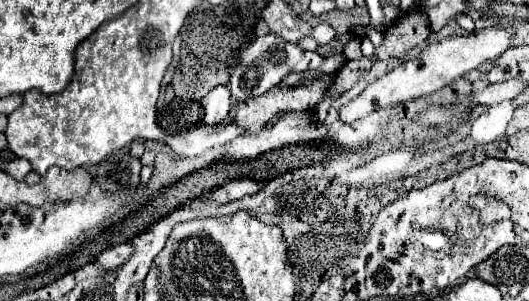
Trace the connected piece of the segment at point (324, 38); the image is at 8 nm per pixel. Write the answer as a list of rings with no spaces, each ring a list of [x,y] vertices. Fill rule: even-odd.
[[[319,23],[319,25],[313,29],[313,39],[315,39],[317,43],[321,43],[321,45],[333,41],[333,37],[335,37],[335,29],[333,29],[331,25],[327,25],[327,23]]]

